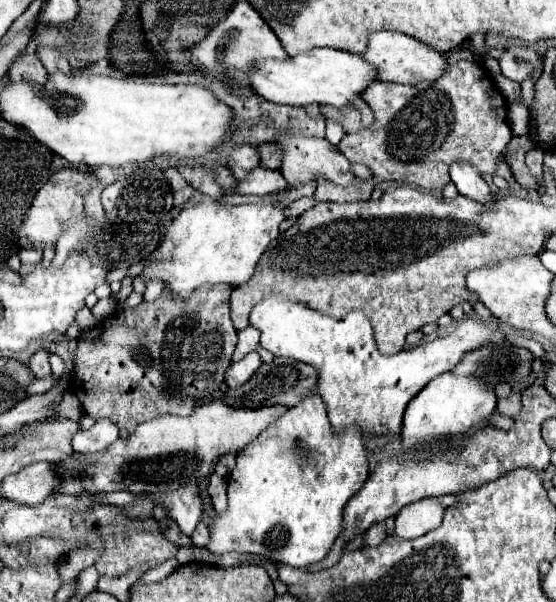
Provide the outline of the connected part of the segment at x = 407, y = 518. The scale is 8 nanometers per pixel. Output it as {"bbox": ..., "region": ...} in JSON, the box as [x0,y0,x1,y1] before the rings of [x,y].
{"bbox":[395,498,445,540],"region":[[[421,498],[405,506],[395,516],[395,536],[405,540],[415,540],[425,532],[431,532],[441,526],[445,506],[435,498]]]}

